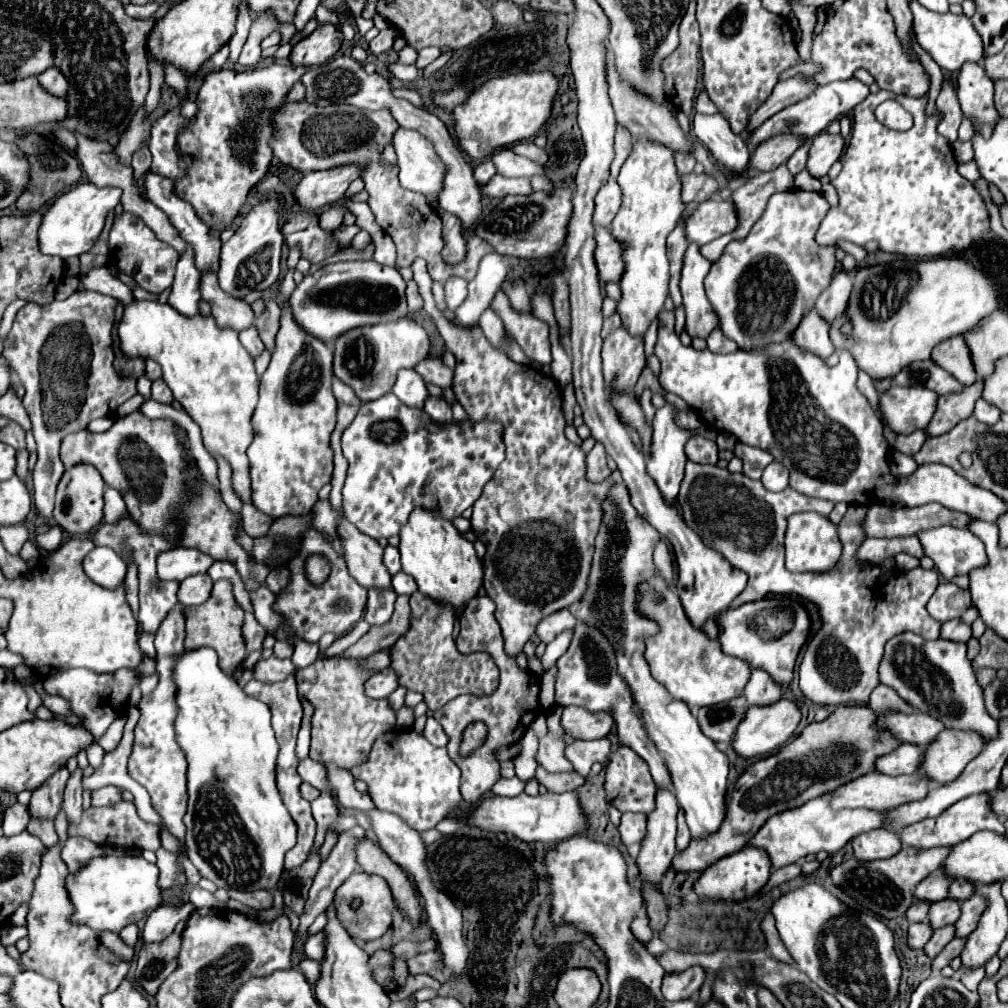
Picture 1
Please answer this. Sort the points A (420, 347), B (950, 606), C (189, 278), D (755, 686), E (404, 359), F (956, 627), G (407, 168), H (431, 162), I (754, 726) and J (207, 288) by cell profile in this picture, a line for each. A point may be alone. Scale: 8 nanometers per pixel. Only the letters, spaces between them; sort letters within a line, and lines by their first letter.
A E
B
C
D
F
G H
I
J

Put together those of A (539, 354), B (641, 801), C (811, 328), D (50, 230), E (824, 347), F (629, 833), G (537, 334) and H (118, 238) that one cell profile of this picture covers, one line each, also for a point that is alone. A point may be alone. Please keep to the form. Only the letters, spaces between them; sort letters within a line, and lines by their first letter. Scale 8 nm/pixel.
A G
B
C E
D
F
H

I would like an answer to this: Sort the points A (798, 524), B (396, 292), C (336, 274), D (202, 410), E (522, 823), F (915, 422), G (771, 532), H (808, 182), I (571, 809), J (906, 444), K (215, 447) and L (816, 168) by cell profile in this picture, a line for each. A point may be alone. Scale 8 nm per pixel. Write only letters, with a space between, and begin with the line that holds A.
A
B C
D K
E I
F
G
H
J
L

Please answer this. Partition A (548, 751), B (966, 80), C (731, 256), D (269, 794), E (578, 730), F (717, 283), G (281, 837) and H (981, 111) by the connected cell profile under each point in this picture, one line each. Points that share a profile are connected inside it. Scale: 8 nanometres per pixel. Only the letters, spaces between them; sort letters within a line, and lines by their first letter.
A
B H
C F
D G
E

